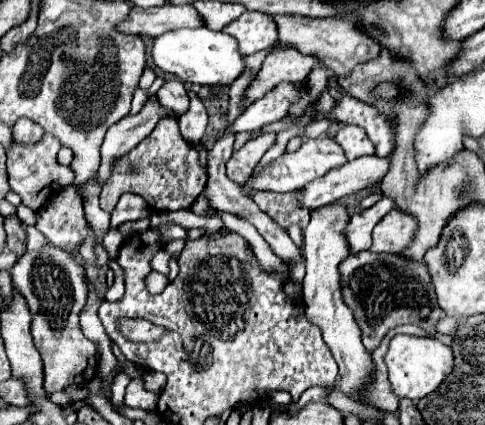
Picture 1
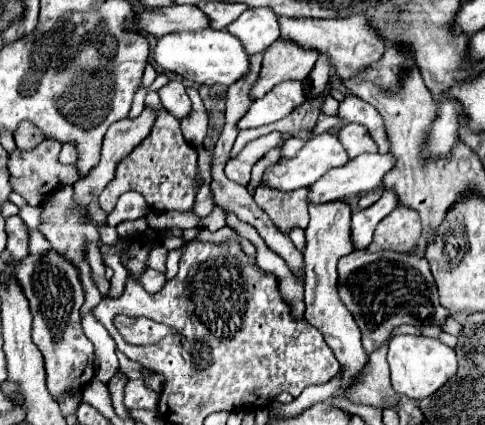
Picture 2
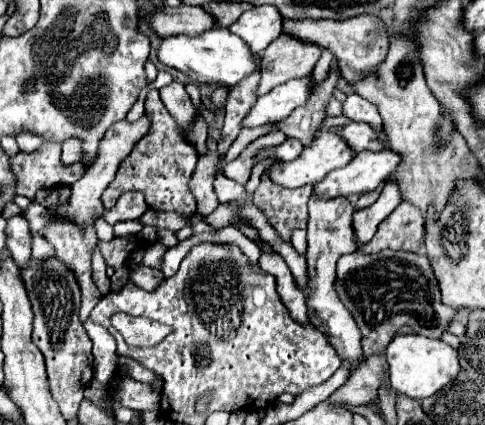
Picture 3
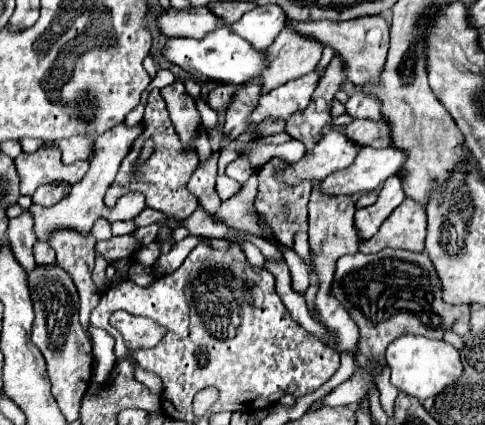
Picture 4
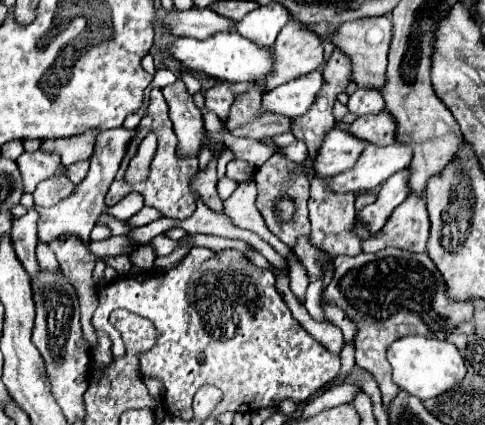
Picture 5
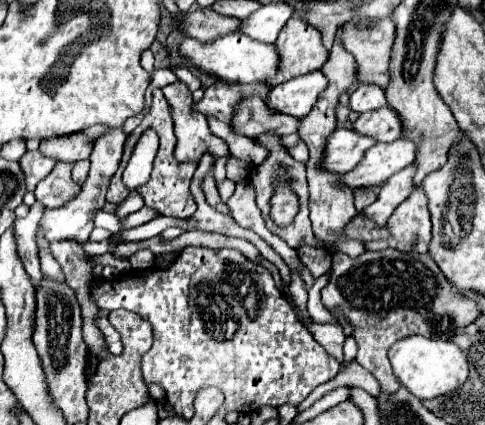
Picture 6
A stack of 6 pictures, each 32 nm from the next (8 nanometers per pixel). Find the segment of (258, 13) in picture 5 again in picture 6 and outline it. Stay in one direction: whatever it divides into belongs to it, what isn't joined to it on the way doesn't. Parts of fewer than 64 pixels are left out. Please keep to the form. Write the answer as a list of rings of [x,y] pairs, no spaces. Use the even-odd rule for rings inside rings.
[[[268,4],[260,10],[252,12],[252,16],[240,22],[240,32],[252,36],[252,40],[260,40],[264,44],[274,44],[278,32],[284,28],[288,18],[292,16],[292,8],[288,4]]]

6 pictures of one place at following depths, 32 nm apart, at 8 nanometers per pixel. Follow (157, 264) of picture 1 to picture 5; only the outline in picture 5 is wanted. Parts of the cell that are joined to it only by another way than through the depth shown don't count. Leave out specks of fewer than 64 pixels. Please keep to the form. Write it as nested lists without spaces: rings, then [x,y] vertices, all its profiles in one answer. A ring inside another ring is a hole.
[[[140,246],[138,250],[134,250],[130,254],[130,260],[134,266],[138,268],[144,268],[144,270],[152,270],[154,266],[154,260],[156,260],[156,252],[152,246]]]

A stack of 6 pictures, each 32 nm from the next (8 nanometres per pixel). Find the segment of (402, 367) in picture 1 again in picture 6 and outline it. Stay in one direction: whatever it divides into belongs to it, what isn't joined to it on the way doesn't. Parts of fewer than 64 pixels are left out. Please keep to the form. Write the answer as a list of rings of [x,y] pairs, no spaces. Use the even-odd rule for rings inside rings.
[[[408,336],[408,338],[392,344],[392,348],[388,350],[388,358],[390,358],[390,364],[394,368],[394,376],[400,382],[400,386],[408,388],[420,400],[450,394],[450,392],[458,390],[468,378],[466,354],[450,340]]]

